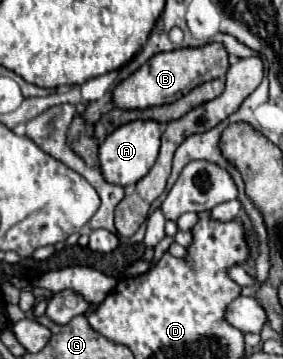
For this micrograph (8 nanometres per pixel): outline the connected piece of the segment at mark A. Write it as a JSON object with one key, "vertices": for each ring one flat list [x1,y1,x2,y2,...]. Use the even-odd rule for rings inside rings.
{"vertices":[[136,120,136,122,124,124,118,130,114,130,100,144,100,150,98,150,98,164,100,164,100,172,102,172,104,180,110,184,128,188,128,186,134,186,140,178,144,178,158,158,160,134,162,134,162,128,154,120,146,120,146,122]]}

